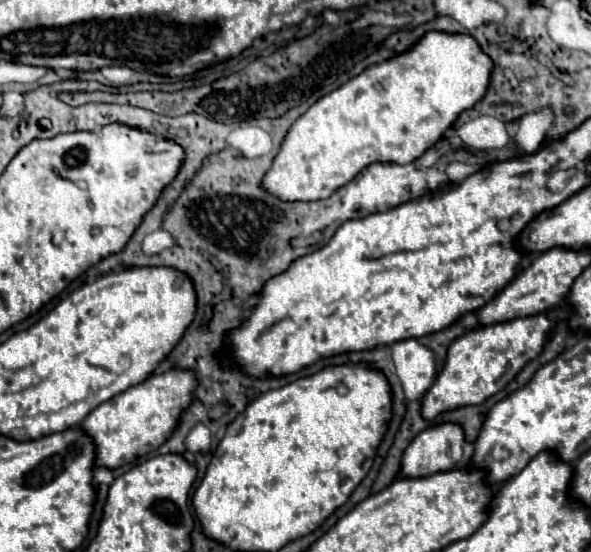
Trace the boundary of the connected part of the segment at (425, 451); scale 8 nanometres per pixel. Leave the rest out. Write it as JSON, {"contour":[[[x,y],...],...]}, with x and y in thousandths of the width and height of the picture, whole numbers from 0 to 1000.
{"contour":[[[745,766],[701,792],[680,828],[684,864],[721,864],[748,850],[768,850],[782,835],[785,777],[775,766]]]}

